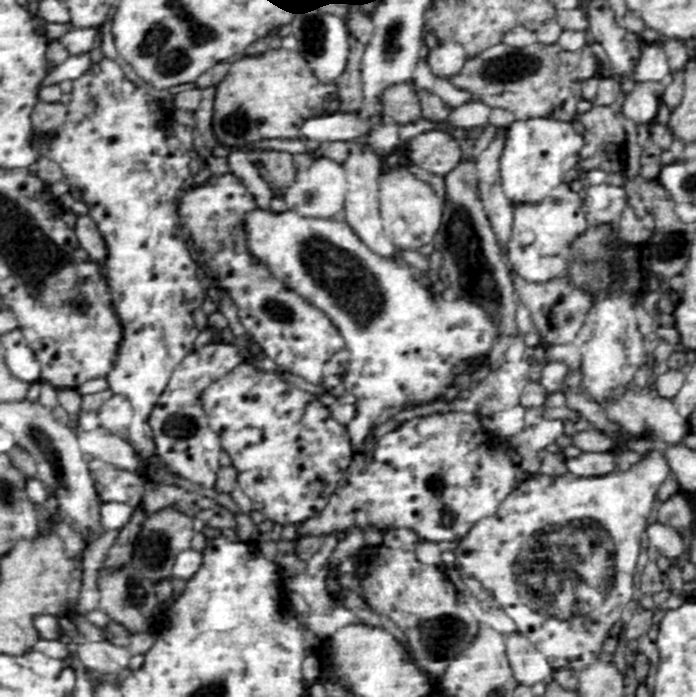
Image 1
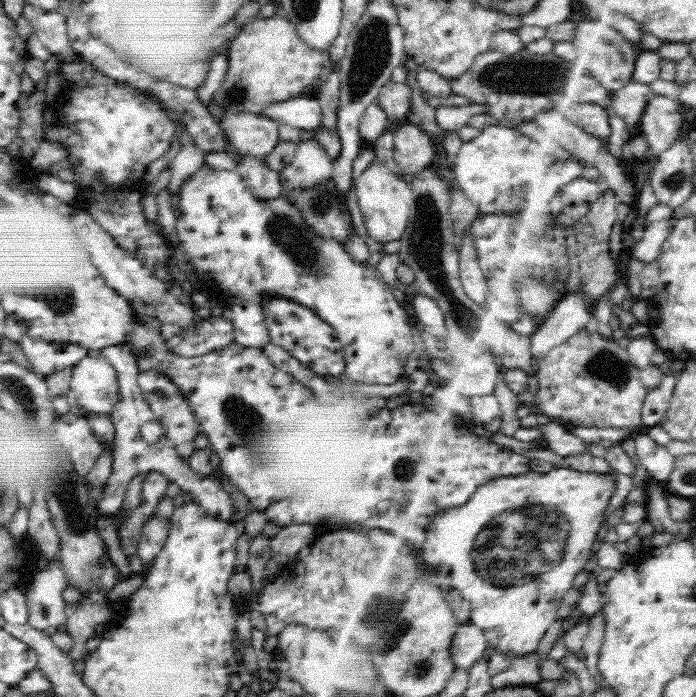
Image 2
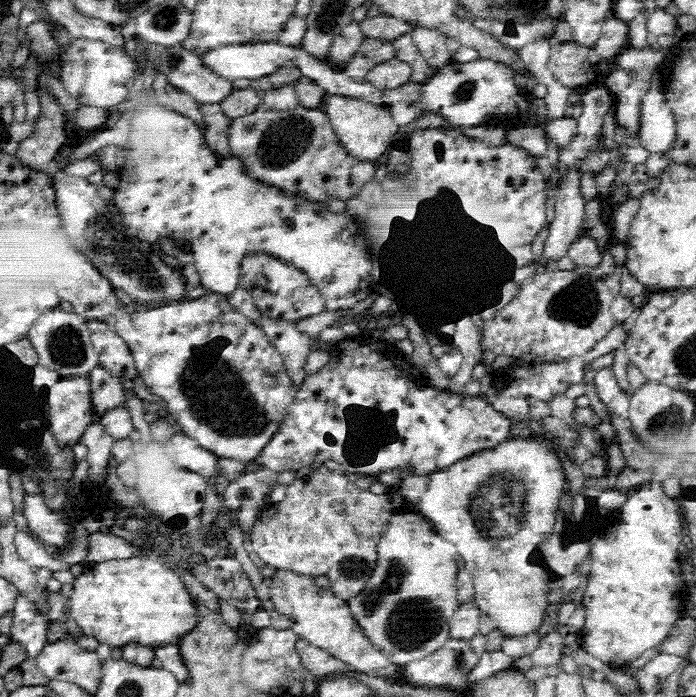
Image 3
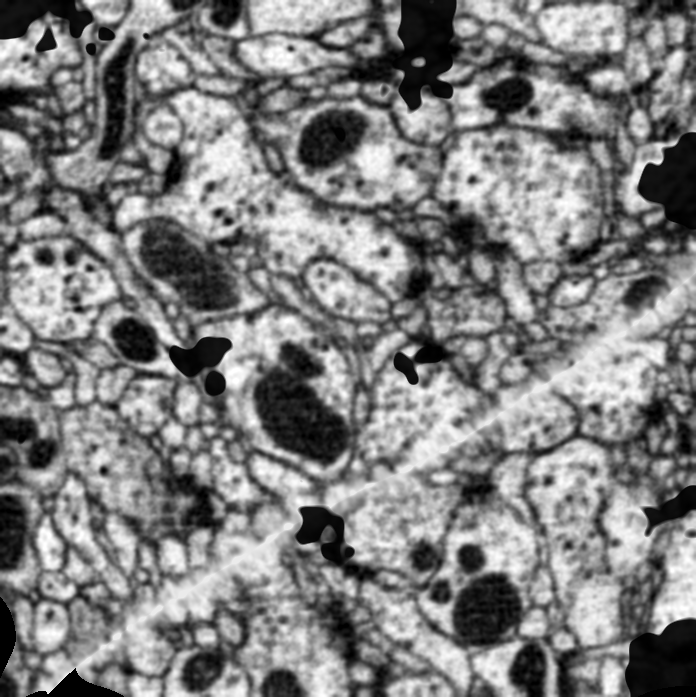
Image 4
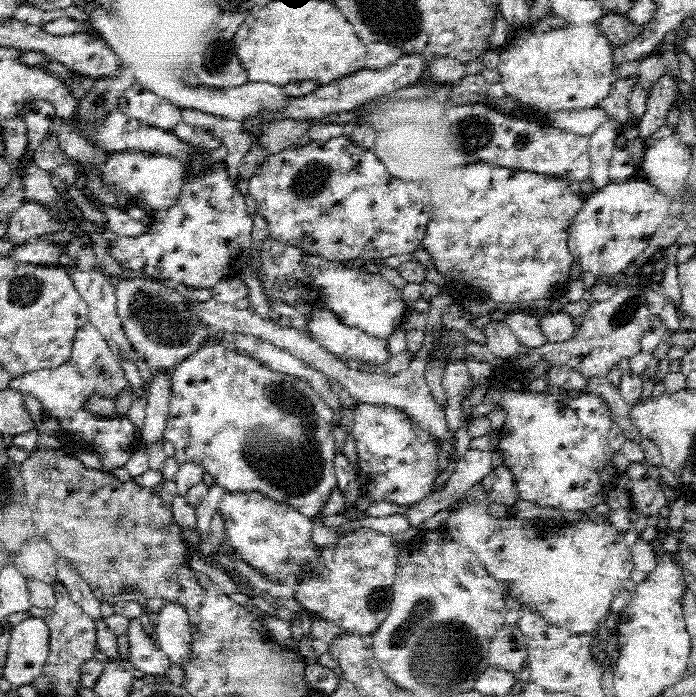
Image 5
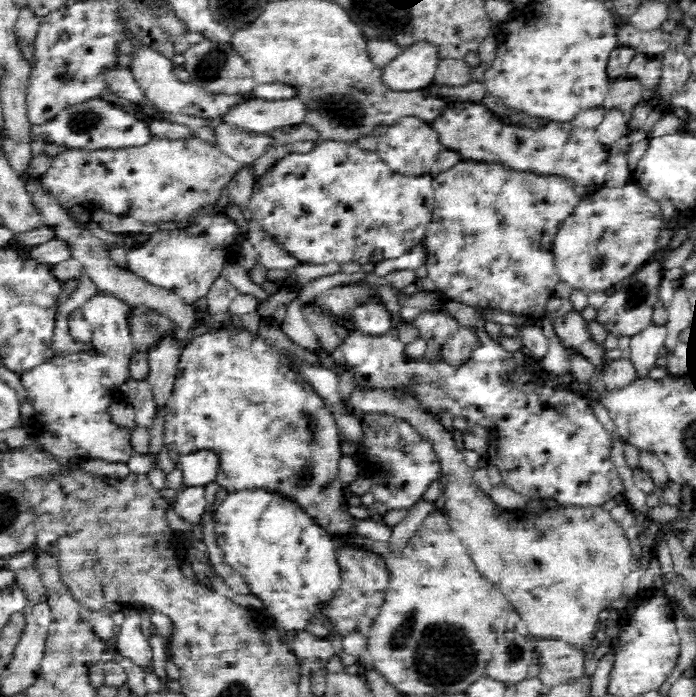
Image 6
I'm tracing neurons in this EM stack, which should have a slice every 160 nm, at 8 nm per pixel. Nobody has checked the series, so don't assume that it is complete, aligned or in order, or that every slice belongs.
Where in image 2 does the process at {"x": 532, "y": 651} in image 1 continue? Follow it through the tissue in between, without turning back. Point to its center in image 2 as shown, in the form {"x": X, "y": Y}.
{"x": 467, "y": 648}

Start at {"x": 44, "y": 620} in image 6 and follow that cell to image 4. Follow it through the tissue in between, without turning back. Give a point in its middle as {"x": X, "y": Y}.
{"x": 51, "y": 627}

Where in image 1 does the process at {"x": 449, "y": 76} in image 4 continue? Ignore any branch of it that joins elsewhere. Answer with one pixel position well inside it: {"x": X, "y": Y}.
{"x": 436, "y": 151}

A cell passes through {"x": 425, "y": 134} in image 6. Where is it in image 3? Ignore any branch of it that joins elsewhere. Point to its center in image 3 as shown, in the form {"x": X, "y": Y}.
{"x": 366, "y": 129}

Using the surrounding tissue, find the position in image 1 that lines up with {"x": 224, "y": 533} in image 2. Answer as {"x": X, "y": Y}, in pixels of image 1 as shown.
{"x": 252, "y": 554}

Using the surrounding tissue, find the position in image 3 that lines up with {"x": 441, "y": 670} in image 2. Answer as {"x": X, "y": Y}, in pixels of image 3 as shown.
{"x": 441, "y": 629}

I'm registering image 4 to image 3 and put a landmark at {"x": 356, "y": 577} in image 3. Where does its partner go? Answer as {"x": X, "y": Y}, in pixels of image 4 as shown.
{"x": 435, "y": 568}

